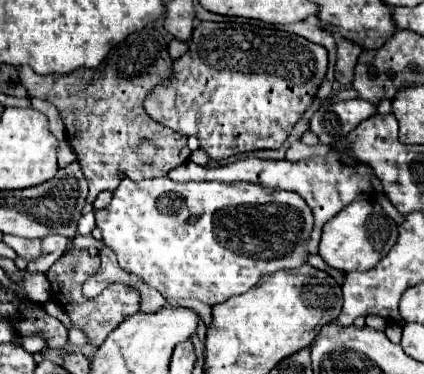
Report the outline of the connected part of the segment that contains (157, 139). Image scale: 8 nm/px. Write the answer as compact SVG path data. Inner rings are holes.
M150 26L114 46L108 58L94 70L82 68L70 74L40 76L30 66L20 68L20 82L28 90L28 96L48 100L58 108L66 126L66 140L74 148L90 186L88 204L92 204L102 190L114 192L122 176L140 182L144 178L166 176L172 168L188 162L190 150L186 146L186 136L152 122L142 106L144 88L154 88L170 76L172 60L168 56L168 44L162 34ZM144 140L156 146L156 154L148 162L136 152L136 146Z

